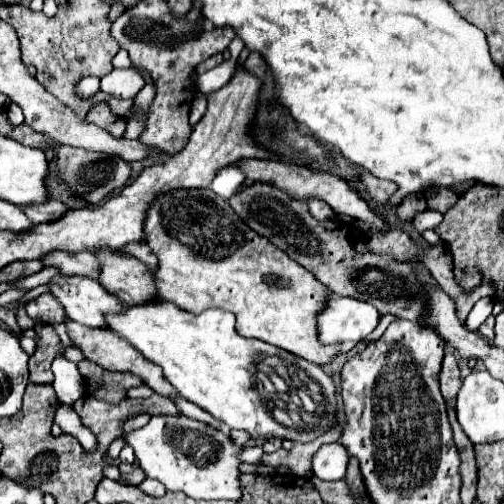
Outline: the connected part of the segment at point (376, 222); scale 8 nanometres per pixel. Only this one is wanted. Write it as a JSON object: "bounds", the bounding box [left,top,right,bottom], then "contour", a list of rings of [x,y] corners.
{"bounds":[239,159,385,229],"contour":[[[243,159],[239,165],[245,171],[247,179],[275,185],[275,187],[287,191],[291,197],[297,197],[297,199],[309,199],[309,197],[323,199],[325,203],[331,205],[331,209],[335,213],[347,213],[347,215],[351,215],[355,219],[363,219],[373,229],[383,229],[385,227],[385,223],[369,209],[367,201],[363,201],[355,191],[349,189],[349,185],[345,181],[341,181],[339,177],[335,177],[331,173],[313,171],[309,167],[299,167],[299,165],[291,165],[291,163],[279,163],[279,161],[271,161],[271,159]]]}

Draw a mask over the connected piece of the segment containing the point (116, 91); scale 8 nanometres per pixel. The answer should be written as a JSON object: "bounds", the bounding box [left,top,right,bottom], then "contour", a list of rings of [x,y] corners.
{"bounds":[101,67,145,99],"contour":[[[135,67],[113,69],[109,75],[101,79],[101,91],[117,99],[135,99],[135,95],[143,89],[143,85],[145,79]]]}

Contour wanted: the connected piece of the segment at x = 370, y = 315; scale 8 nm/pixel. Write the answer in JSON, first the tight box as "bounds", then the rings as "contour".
{"bounds":[319,295,379,343],"contour":[[[331,295],[327,309],[319,315],[321,343],[343,343],[365,339],[379,323],[379,311],[365,301]]]}

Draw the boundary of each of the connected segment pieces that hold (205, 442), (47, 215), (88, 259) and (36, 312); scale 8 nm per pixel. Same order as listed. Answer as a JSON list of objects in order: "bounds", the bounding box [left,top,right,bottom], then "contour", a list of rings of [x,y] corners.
[{"bounds":[125,415,241,501],"contour":[[[153,415],[145,427],[135,429],[125,435],[129,437],[125,441],[133,447],[141,469],[147,473],[147,477],[161,481],[167,487],[167,491],[183,491],[193,499],[205,499],[205,501],[209,501],[209,499],[235,499],[235,501],[241,499],[241,483],[239,483],[241,473],[237,469],[237,465],[241,465],[241,461],[237,457],[241,447],[233,445],[231,439],[223,431],[217,431],[205,423],[193,421],[185,415]]]},{"bounds":[23,201,69,223],"contour":[[[49,201],[45,205],[29,205],[23,207],[25,215],[33,221],[33,223],[51,223],[61,219],[61,215],[65,215],[69,211],[69,205],[63,201]]]},{"bounds":[41,251,101,279],"contour":[[[53,251],[41,259],[45,265],[55,265],[63,275],[85,275],[89,279],[99,279],[101,265],[97,263],[95,253],[81,251],[81,253],[67,253],[67,251]]]},{"bounds":[27,293,75,347],"contour":[[[43,293],[41,297],[33,299],[27,303],[27,315],[33,319],[33,321],[41,321],[41,323],[49,323],[55,327],[55,331],[59,333],[61,341],[65,347],[75,347],[73,341],[69,341],[67,337],[67,331],[65,331],[65,309],[57,303],[57,299],[53,299],[53,295],[49,293]]]}]

